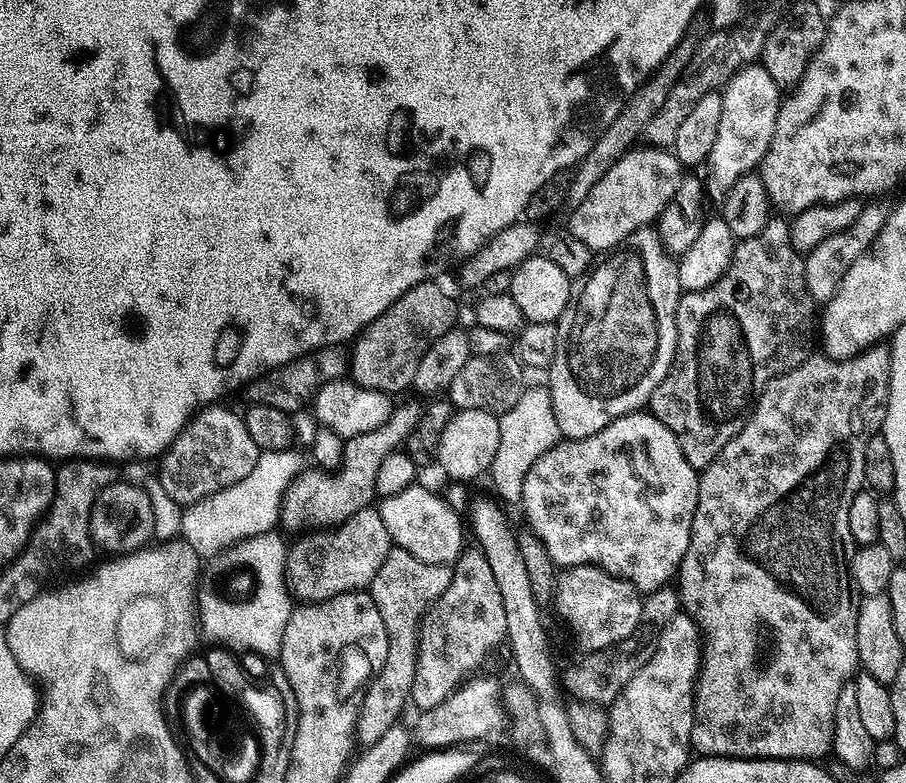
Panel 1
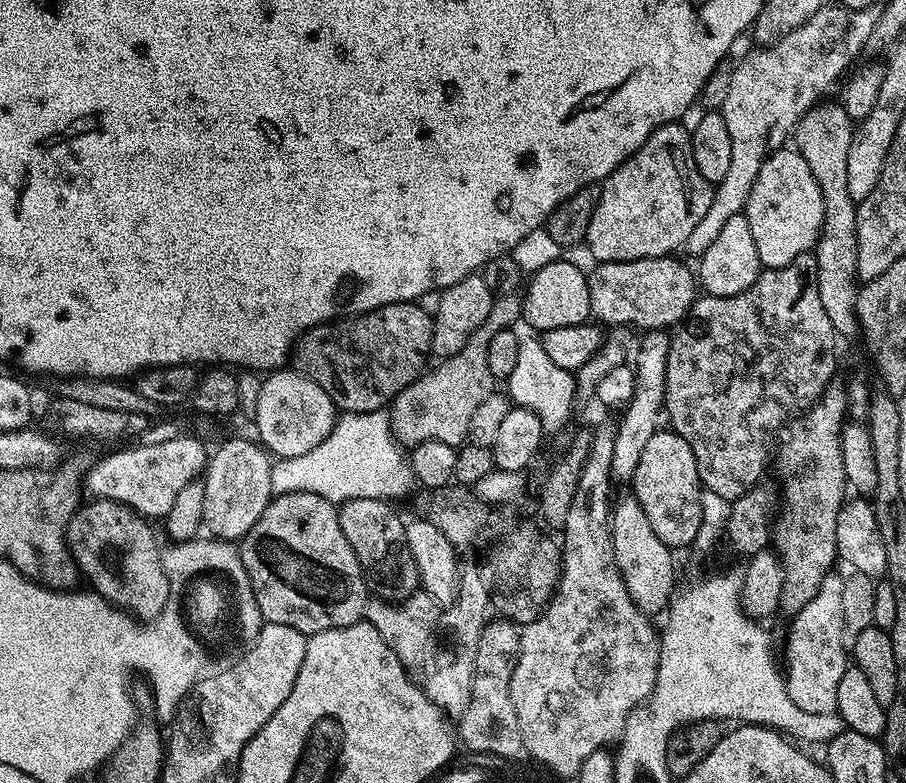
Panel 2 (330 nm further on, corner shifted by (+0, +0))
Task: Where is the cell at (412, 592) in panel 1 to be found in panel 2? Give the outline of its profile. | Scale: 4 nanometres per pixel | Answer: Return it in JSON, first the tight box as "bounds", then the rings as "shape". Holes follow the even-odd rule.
{"bounds":[366,590,442,677],"shape":[[[417,590],[415,594],[399,602],[372,598],[366,605],[368,623],[374,626],[374,630],[378,630],[386,646],[390,647],[395,657],[402,662],[403,668],[407,670],[408,676],[411,677],[420,674],[425,666],[433,664],[430,656],[430,648],[434,645],[432,635],[436,632],[436,624],[438,628],[441,616],[442,612],[436,600],[422,590]]]}

